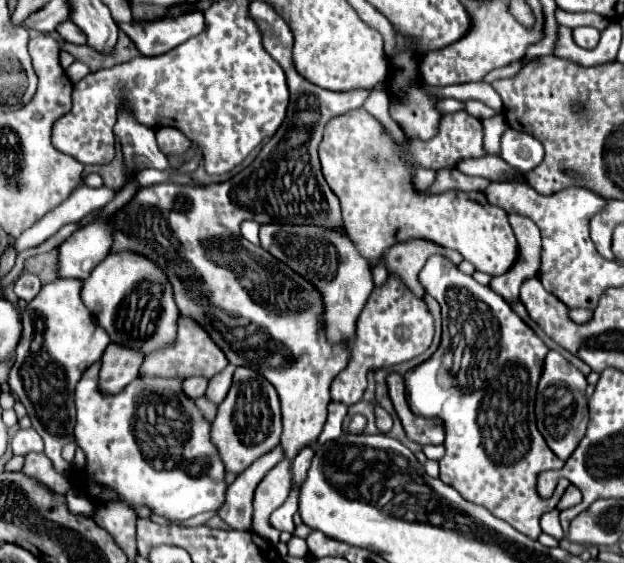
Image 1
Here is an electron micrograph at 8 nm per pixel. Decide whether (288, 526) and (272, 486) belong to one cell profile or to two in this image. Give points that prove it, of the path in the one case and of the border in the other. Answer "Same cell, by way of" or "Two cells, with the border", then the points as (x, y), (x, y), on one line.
Two cells, with the border (280, 532), (274, 529), (273, 525), (270, 525), (270, 515), (285, 503), (293, 488)

